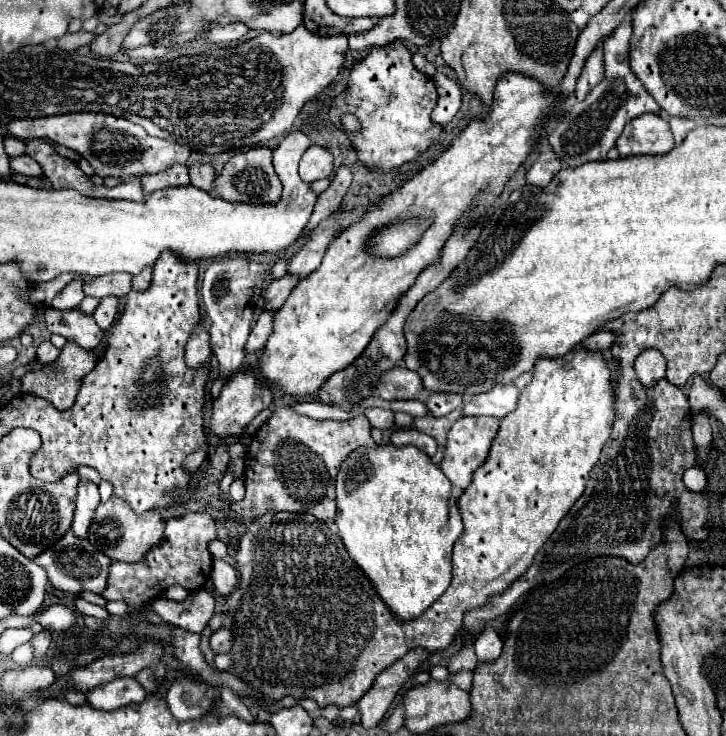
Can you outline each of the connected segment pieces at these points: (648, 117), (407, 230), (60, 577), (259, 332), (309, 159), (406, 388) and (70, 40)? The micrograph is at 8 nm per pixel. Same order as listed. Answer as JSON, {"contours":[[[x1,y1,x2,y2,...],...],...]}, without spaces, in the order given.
{"contours":[[[646,113,630,123,616,141,620,157,628,155,664,155,674,147,668,121,662,115]],[[408,219,396,225,390,225,382,229,378,235,374,235,374,239,370,241,370,251,376,257,402,255,406,249,410,249,418,241,426,225,430,225,430,221,424,221,424,219]],[[68,531,62,539,58,539,54,545,44,549,38,557,34,557,34,563,38,561,40,567,46,569,48,581,54,589,78,595,82,591,102,593,106,589,108,571,110,571,110,559,104,553,98,553,86,539,76,537,72,531]],[[266,311,266,313,262,313,262,315,258,317,258,321,256,321,256,325,254,325,254,329,252,329,250,337,248,337,248,343,246,343,246,349,248,349,248,351,258,351,258,349,262,349,262,347,266,345,268,337,270,337,270,333,272,333,274,313,276,313,276,311,272,311,272,313]],[[310,145,300,161,300,179,306,183,314,183,318,179,326,179,332,175,334,157,328,149]],[[394,367,394,369,388,369,380,377,380,383,376,385,374,391,382,399,392,401,392,399,416,399,418,395,422,395,424,387,420,383,418,373,414,373,410,369]],[[78,31,78,33,66,33,66,35,60,37,56,43,58,43,58,47,64,49,64,51,76,51,76,49,82,47,82,45,90,45,92,39,94,39,92,33]]]}

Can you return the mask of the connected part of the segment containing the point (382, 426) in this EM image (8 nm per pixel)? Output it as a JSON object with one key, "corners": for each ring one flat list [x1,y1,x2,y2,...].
{"corners":[[372,407,372,409,366,409,364,415,368,417,370,425,376,427,376,429,380,429,380,431,388,431,388,429,394,427,394,413,392,411]]}

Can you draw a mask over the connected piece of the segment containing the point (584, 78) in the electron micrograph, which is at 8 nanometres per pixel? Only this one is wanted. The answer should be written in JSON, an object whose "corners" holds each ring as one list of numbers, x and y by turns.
{"corners":[[598,43,594,53,586,59,584,69,578,77,578,85,574,91,576,99,582,101,590,93,590,89,594,89,594,85,598,85,602,81,602,75,604,75,604,57,602,57,602,43]]}

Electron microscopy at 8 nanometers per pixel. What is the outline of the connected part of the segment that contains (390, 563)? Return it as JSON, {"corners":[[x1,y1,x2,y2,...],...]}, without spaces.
{"corners":[[378,445,374,449,356,449,354,453,350,453,346,457,346,461,340,465,338,477,336,477,336,525,338,525,338,537,342,539,348,555,354,559,354,563,362,569,362,573,370,579,370,583,374,585,376,593,380,595,380,599,386,603,386,607,394,613,394,617,398,617,398,621,410,621,414,617,420,617,450,585,452,581,452,547,454,541,462,535,462,517,458,513,456,507,456,499,452,497,452,485,446,479,446,475,440,471,438,465,430,463,430,457,426,453,422,453,418,447,394,447,394,445]]}

